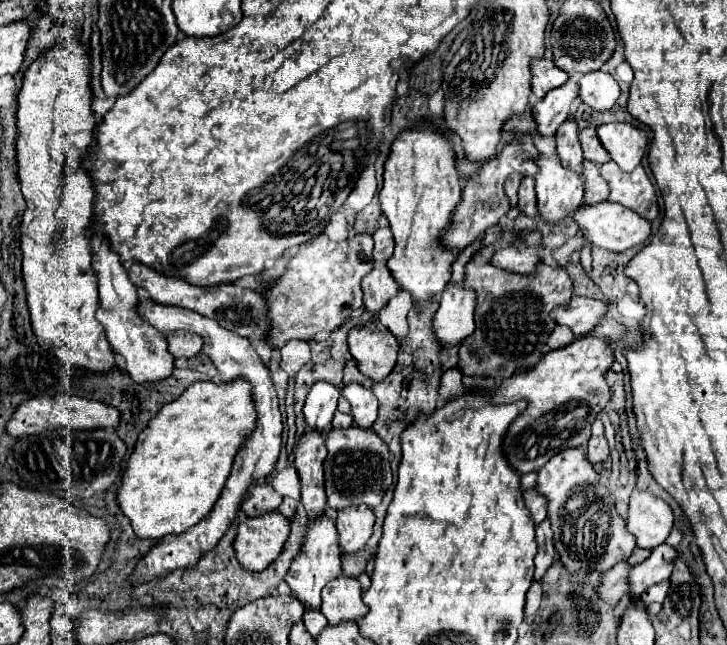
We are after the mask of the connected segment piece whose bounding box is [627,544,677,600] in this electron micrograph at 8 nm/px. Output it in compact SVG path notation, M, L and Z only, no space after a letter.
M663 544L663 546L653 548L653 552L647 560L633 566L629 572L629 578L627 578L629 598L637 600L649 586L667 580L671 576L671 570L673 570L675 556L677 556L677 550Z

